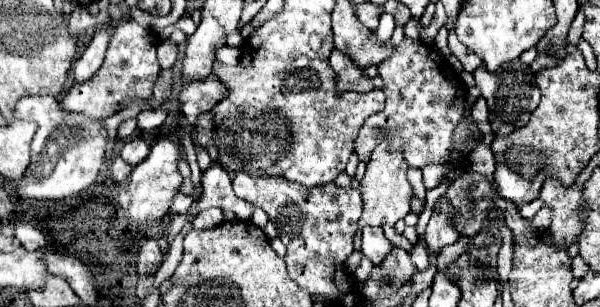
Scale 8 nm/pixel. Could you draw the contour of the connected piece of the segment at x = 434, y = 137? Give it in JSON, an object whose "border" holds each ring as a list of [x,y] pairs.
{"border":[[[403,38],[403,42],[395,48],[395,54],[381,62],[377,70],[383,78],[383,92],[387,100],[385,110],[369,116],[355,138],[355,152],[359,160],[367,164],[373,148],[383,136],[383,130],[391,128],[395,130],[393,148],[403,148],[409,166],[423,168],[427,164],[449,162],[453,150],[453,130],[463,116],[467,88],[445,62],[445,58],[433,46],[413,38]]]}

